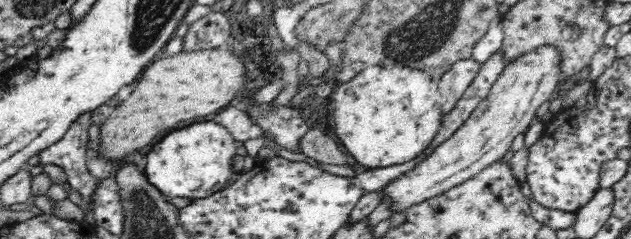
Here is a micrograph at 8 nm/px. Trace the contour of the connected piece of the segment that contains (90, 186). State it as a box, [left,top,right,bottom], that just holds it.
[39,112,103,209]

